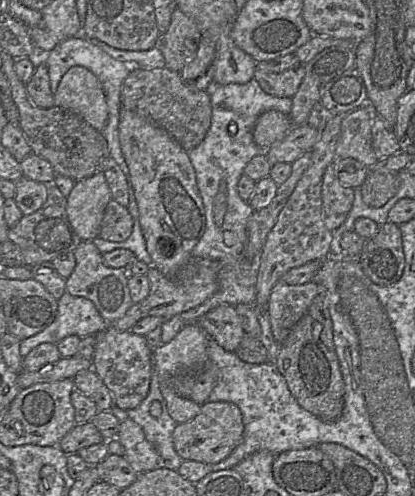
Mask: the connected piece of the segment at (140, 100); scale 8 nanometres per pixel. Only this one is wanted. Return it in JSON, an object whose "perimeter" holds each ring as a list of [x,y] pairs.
{"perimeter":[[[133,68],[123,83],[121,107],[134,110],[164,129],[186,152],[194,149],[205,137],[211,124],[211,102],[204,90],[188,88],[180,72],[163,68]]]}

